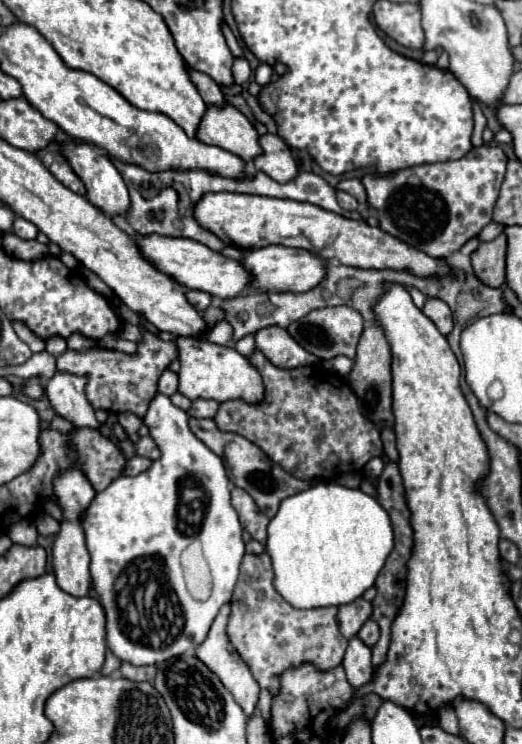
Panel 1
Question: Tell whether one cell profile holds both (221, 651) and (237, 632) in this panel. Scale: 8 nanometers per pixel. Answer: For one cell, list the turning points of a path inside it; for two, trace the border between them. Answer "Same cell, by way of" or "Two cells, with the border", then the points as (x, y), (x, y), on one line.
Two cells, with the border (230, 604), (231, 612), (226, 628), (228, 640), (235, 648), (235, 651), (239, 653), (241, 659), (245, 661), (261, 689)

